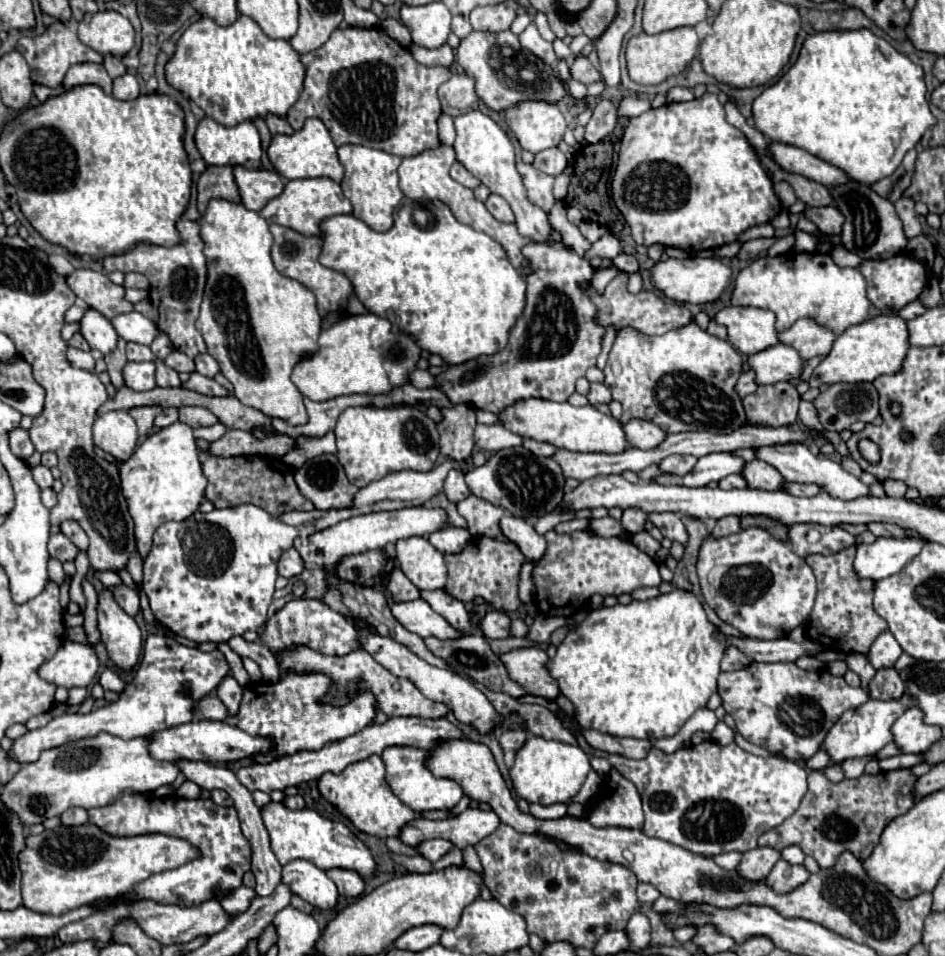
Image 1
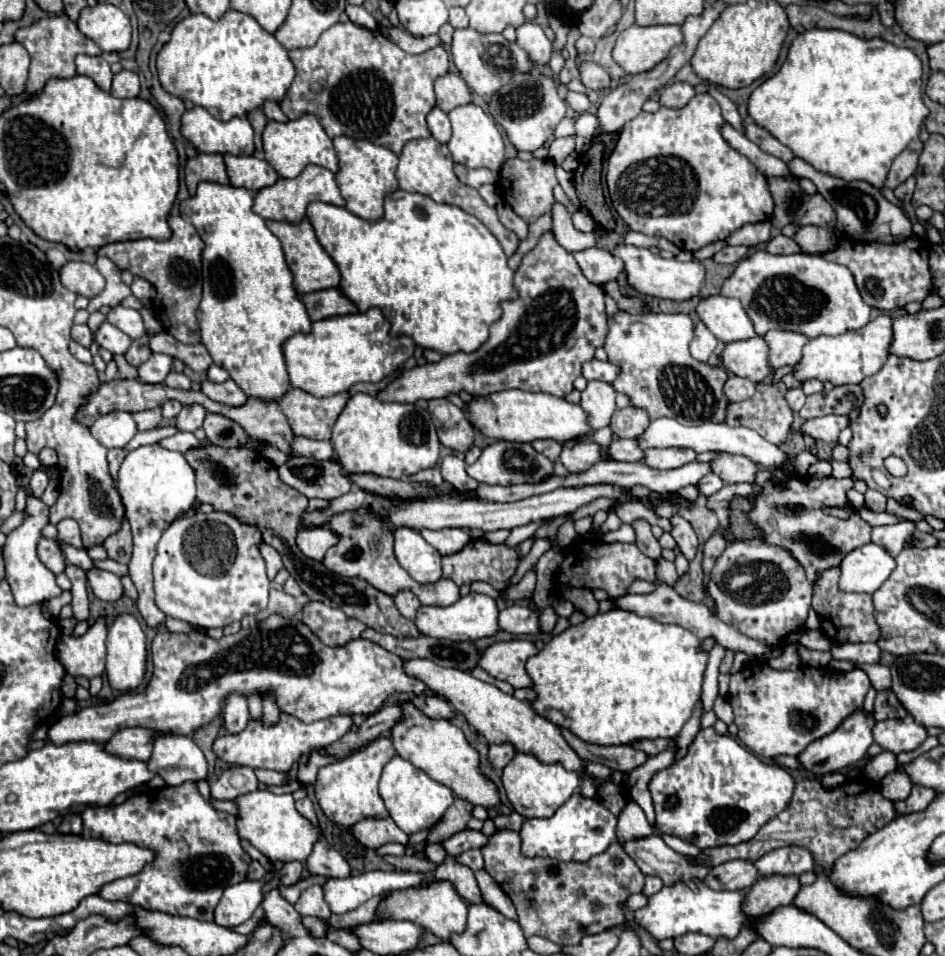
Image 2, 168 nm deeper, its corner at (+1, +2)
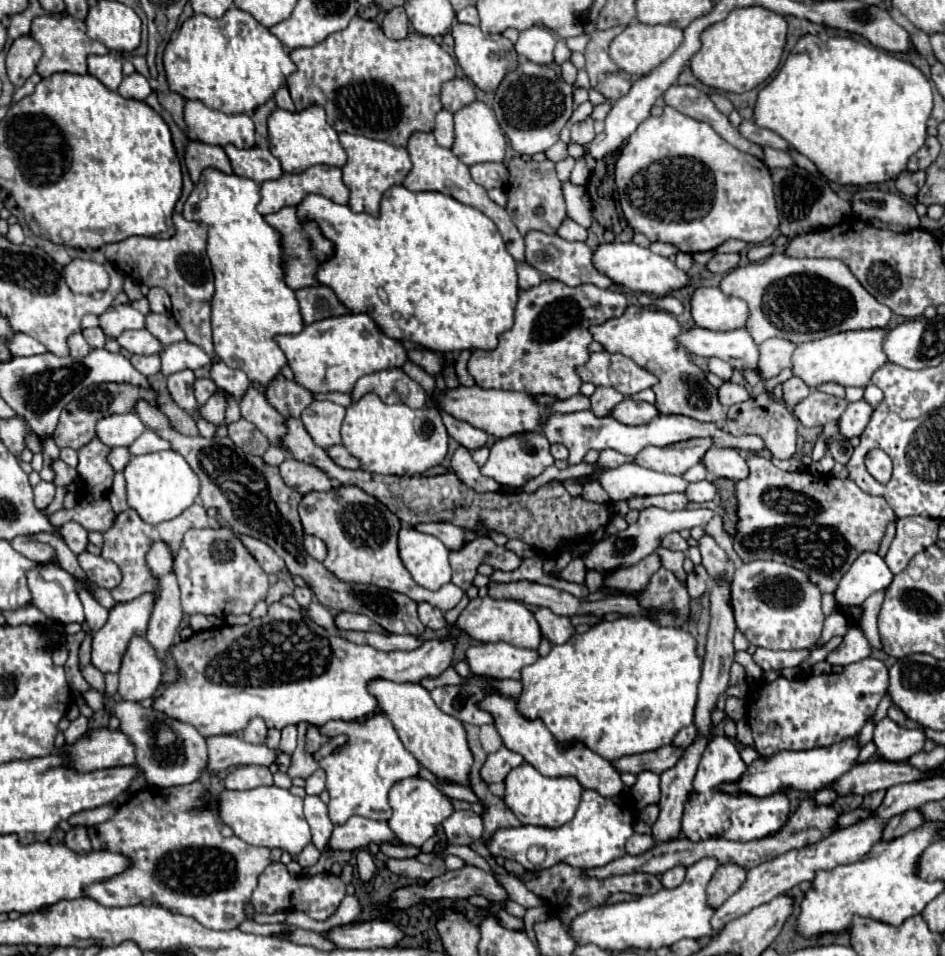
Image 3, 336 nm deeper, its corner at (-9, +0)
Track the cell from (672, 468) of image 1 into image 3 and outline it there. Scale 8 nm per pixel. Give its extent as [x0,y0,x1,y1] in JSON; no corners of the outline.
[632,438,712,476]

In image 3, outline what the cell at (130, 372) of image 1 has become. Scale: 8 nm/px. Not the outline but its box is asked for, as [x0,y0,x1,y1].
[162,340,212,376]

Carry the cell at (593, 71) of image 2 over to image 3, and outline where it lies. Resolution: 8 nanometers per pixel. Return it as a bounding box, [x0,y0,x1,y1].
[602,74,630,100]

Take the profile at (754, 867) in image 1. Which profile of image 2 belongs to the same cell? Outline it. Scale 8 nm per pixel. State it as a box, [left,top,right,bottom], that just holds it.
[706,860,758,890]

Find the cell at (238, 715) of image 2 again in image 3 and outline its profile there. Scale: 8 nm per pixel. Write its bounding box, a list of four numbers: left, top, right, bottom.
[244,718,268,744]

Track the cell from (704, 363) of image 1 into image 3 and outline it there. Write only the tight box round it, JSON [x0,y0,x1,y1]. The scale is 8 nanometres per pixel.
[590,306,726,424]

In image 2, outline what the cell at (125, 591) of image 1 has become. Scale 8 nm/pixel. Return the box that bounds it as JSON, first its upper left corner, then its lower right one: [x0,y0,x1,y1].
[88,568,124,602]

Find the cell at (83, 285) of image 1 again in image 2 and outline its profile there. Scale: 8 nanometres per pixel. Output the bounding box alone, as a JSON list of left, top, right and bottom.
[60,262,104,298]

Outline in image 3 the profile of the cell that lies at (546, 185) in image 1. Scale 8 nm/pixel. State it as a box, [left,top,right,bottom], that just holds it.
[506,156,568,236]

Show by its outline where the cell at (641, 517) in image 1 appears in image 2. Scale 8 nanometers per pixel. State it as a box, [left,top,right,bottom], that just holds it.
[632,520,660,560]

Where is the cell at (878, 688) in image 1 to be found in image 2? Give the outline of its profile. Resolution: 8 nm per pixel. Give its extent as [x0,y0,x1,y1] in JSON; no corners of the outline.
[874,690,908,720]

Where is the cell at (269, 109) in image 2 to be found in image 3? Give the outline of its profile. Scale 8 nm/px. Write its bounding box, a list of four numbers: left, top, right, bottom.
[274,86,294,110]

